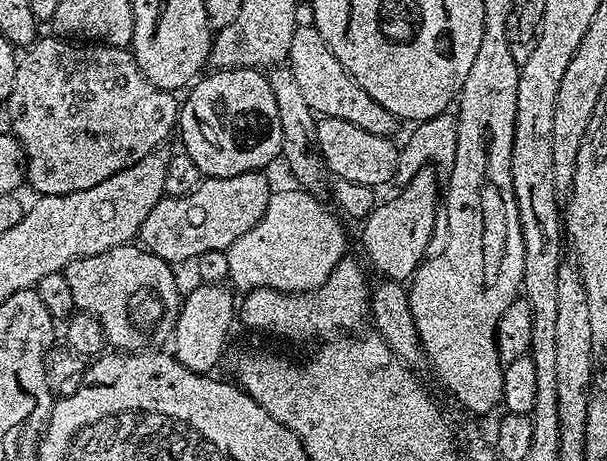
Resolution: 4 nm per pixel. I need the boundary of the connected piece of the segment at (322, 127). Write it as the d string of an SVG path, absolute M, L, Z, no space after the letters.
M326 117L316 122L315 128L317 129L317 145L323 155L323 163L335 179L357 181L357 185L379 189L382 188L382 183L396 178L400 148L394 147L388 136L365 133L365 129L357 129L357 125L349 125L349 121Z

